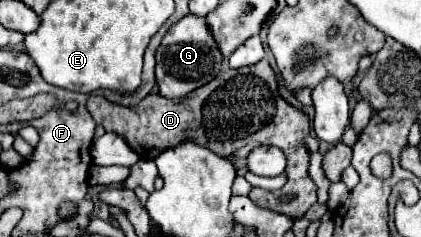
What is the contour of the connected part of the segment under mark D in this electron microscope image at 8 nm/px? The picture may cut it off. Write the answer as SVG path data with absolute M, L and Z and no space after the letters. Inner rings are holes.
M267 59L251 67L221 71L213 81L195 89L183 99L165 99L161 95L151 93L143 101L139 101L137 107L129 109L123 105L109 103L99 95L89 95L85 107L97 125L103 125L105 131L121 135L141 159L155 159L161 151L175 147L187 139L197 145L209 147L213 153L223 157L231 157L233 151L247 145L249 141L279 147L287 159L285 168L287 183L277 191L251 187L249 191L251 201L263 209L289 215L291 219L303 217L305 211L313 203L317 203L317 187L307 173L309 151L303 143L303 139L311 131L309 115L293 107L279 95L275 71L271 69ZM225 127L227 127L227 141L225 141ZM251 127L259 127L259 129L251 133L247 131ZM285 193L293 193L295 199L289 203L279 201L279 197Z

